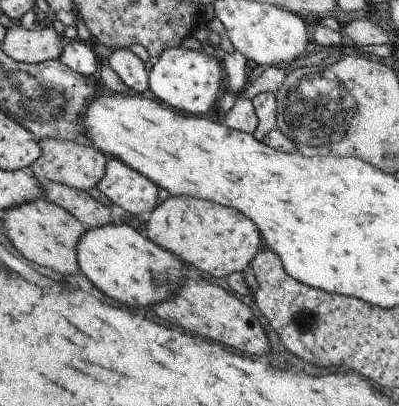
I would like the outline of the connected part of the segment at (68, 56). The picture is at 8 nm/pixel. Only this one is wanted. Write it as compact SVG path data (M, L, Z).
M80 39L68 40L65 52L61 53L59 60L70 66L70 69L88 77L96 76L102 62L93 52L92 44Z

